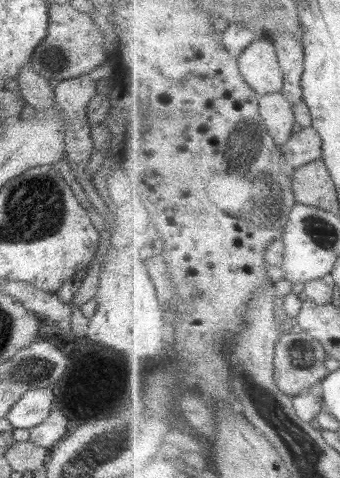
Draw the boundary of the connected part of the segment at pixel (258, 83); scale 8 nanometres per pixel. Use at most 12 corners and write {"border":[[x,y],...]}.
{"border":[[256,38],[239,58],[261,95],[285,89],[272,39]]}

